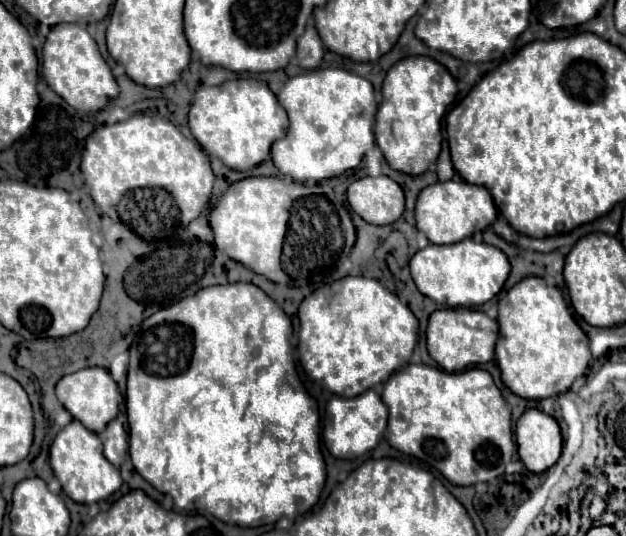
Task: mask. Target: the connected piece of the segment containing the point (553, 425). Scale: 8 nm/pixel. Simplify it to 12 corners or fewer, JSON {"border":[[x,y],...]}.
{"border":[[539,408],[515,426],[527,470],[545,472],[561,456],[561,428]]}

